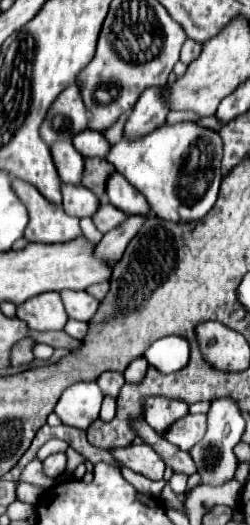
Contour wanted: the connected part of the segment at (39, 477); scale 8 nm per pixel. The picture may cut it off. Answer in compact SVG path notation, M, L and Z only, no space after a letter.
M39 459L31 461L31 463L25 467L25 471L21 473L21 479L19 479L19 481L27 481L27 483L39 485L39 487L43 487L43 489L47 489L47 487L53 485L53 479L49 479L49 477L43 473Z

